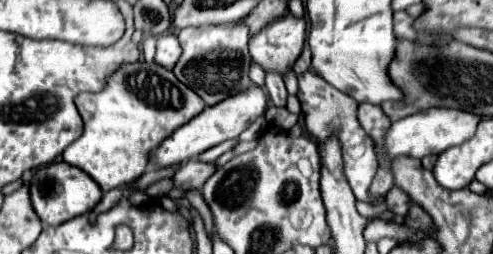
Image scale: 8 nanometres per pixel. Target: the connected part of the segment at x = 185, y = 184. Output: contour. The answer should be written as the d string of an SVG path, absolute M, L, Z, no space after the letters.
M191 160L191 164L181 164L173 174L173 184L179 190L201 188L207 178L215 172L213 164L203 164L199 160Z

